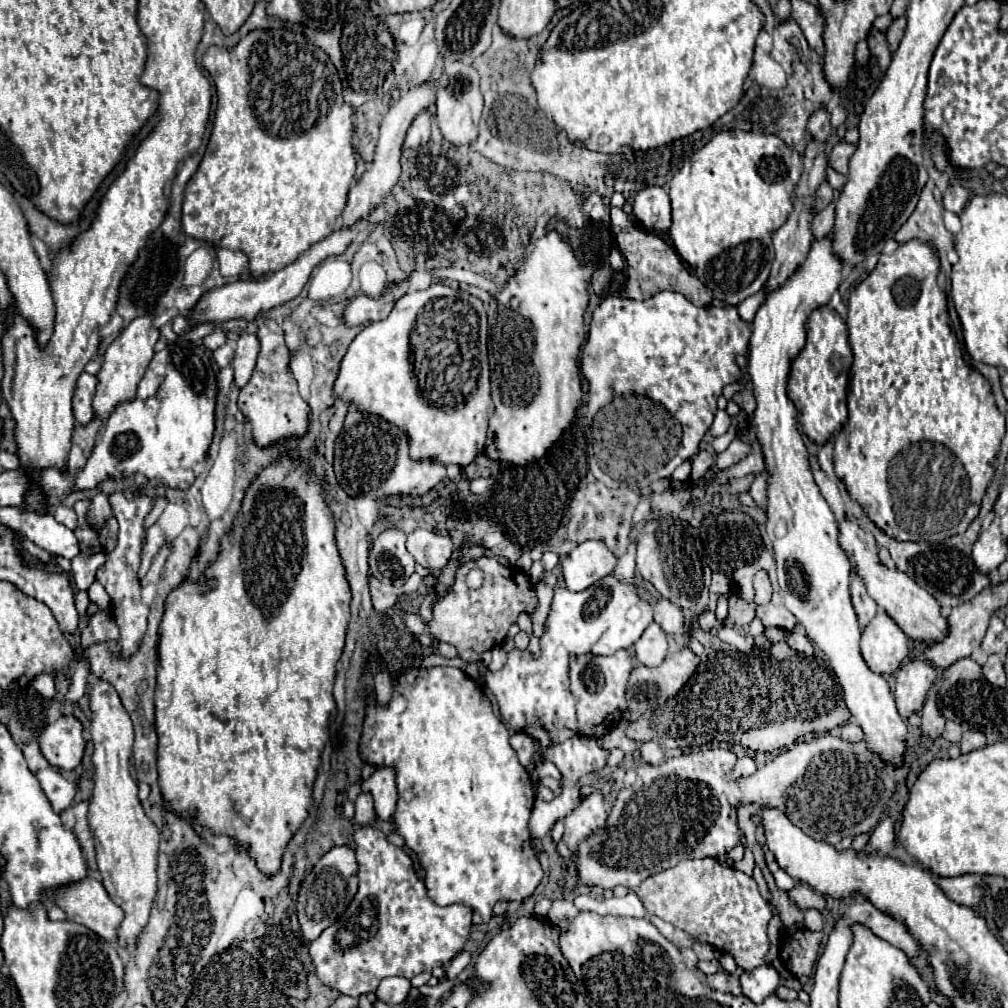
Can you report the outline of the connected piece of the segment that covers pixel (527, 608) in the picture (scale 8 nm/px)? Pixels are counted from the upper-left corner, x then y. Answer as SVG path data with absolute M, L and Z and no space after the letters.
M481 557L475 561L475 567L481 567L481 571L485 573L485 583L479 589L469 589L465 577L471 567L473 563L461 565L455 583L449 587L447 595L433 605L433 621L429 623L429 631L439 641L453 645L463 661L477 663L483 651L499 647L505 641L509 627L517 623L521 611L533 615L533 611L539 607L539 599L533 589L533 583L525 573L503 567L491 557Z

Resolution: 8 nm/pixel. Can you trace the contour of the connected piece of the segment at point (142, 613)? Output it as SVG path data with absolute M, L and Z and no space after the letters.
M115 493L109 497L109 503L113 505L115 519L119 523L119 537L117 537L117 547L107 555L107 563L99 567L97 571L97 581L105 587L105 591L111 595L111 615L115 617L119 629L121 629L121 653L129 657L129 653L137 651L137 645L141 643L141 637L145 635L147 629L147 615L149 607L141 603L141 589L139 589L139 579L137 579L137 569L139 569L139 555L141 547L145 541L145 529L143 529L143 519L153 507L153 499L139 495L139 497L129 497L125 493Z

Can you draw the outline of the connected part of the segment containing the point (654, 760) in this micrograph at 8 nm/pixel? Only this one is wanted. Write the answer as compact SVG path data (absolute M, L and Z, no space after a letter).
M649 741L649 743L643 743L641 745L641 757L651 763L651 765L661 765L665 761L665 751L661 745Z

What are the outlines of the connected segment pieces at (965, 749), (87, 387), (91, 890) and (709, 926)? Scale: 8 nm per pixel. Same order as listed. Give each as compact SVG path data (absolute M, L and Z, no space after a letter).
M967 731L967 733L963 733L963 739L961 739L959 745L961 745L961 753L969 753L973 749L985 747L987 745L987 739L979 731Z
M81 373L79 381L77 381L77 389L73 395L73 415L75 421L79 425L87 425L93 419L93 409L91 409L91 401L95 397L97 391L97 377L89 375L89 373Z
M87 877L87 879L83 879L83 881L75 883L75 885L69 885L69 887L63 887L63 889L55 889L55 891L47 891L47 897L49 897L51 901L55 901L55 903L67 913L67 917L69 917L71 921L85 925L87 929L95 931L101 939L105 939L105 941L109 941L109 943L117 943L117 941L119 941L117 929L119 929L125 913L123 913L121 907L117 907L117 905L109 899L109 895L105 893L105 887L103 887L97 879Z
M707 857L697 861L679 861L677 867L645 879L635 893L649 913L687 931L693 939L709 943L721 953L733 955L737 967L743 971L753 971L767 963L767 923L773 917L773 911L759 895L753 877Z

